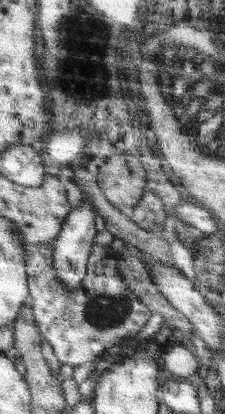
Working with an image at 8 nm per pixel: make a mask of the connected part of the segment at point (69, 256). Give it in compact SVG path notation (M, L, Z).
M82 198L82 203L69 212L66 217L65 225L61 228L59 235L54 239L53 262L54 270L57 272L58 279L66 285L70 291L75 291L84 277L89 266L90 253L93 251L94 239L97 235L94 224L94 205Z

